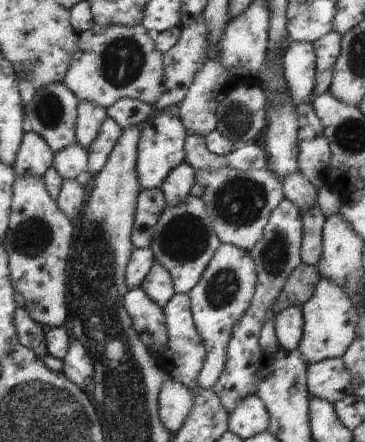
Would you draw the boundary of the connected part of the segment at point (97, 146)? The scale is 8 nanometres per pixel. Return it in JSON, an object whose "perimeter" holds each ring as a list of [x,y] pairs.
{"perimeter":[[[110,117],[102,122],[98,135],[92,141],[90,149],[88,149],[88,169],[90,169],[90,175],[96,176],[97,173],[106,165],[108,157],[116,144],[118,139],[122,137],[122,129]]]}

